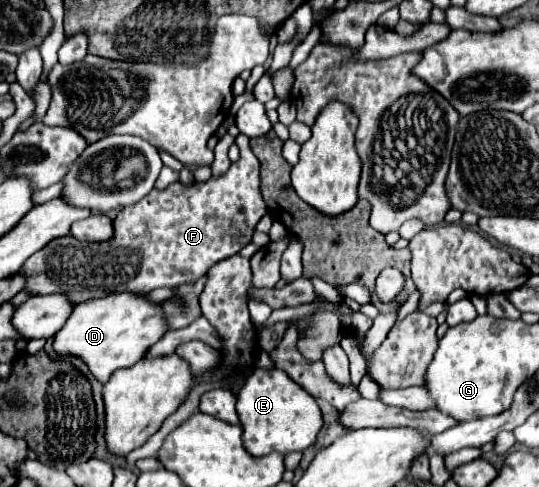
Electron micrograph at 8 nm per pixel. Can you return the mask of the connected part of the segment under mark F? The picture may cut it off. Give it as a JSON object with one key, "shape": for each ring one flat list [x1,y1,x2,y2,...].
{"shape":[[240,134,234,141,238,144,240,158,224,176,212,176,208,182,192,184,174,182,164,190,150,190,150,194,146,194,140,202,120,210,116,216,116,234,108,242,80,242,68,234,52,240,48,246,38,250,22,266,22,272,26,274,26,290,30,290,34,296,64,290,70,294,70,300,78,304,122,290,150,292,160,286,178,288,202,278,216,262,238,254,246,244,252,242,256,224,268,212,268,208,260,192,260,162,250,150,248,138]]}

